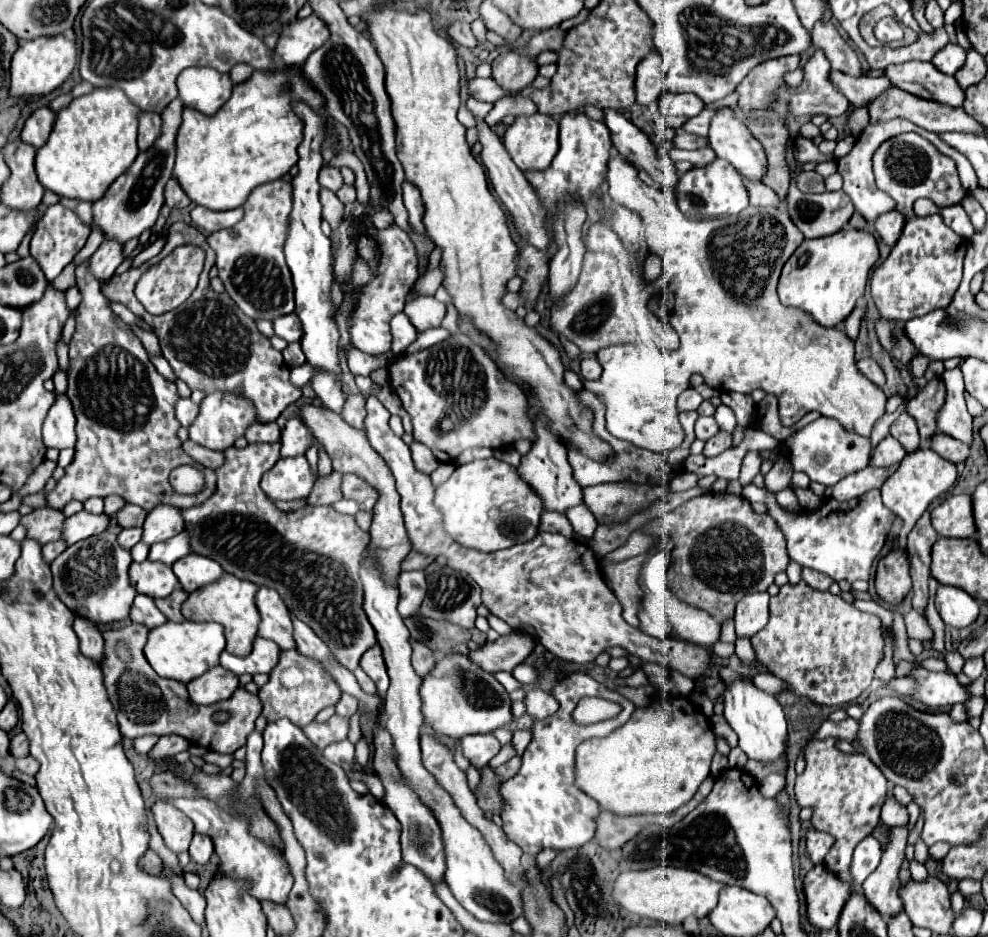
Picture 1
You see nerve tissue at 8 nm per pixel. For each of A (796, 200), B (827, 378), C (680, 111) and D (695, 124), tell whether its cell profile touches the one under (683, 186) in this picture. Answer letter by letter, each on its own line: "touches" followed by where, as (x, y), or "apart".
A: apart
B: touches (702, 219)
C: apart
D: apart

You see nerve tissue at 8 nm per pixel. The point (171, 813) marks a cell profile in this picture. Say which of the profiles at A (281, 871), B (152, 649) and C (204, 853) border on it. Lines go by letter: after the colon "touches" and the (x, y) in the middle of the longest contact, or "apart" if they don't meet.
A: touches (185, 815)
B: apart
C: touches (190, 841)

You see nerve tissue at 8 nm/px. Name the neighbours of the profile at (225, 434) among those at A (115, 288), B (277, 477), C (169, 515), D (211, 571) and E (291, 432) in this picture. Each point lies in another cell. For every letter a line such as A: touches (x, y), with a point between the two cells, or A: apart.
A: touches (242, 396)
B: apart
C: apart
D: apart
E: apart

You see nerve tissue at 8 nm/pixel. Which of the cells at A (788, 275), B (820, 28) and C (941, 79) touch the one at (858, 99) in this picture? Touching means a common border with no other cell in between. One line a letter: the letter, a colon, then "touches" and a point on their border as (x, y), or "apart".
A: apart
B: touches (846, 73)
C: touches (890, 79)

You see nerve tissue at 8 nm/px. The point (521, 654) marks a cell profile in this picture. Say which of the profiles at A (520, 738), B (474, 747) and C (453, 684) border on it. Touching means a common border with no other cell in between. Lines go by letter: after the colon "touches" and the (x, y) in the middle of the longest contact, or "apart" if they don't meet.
A: apart
B: apart
C: touches (479, 665)

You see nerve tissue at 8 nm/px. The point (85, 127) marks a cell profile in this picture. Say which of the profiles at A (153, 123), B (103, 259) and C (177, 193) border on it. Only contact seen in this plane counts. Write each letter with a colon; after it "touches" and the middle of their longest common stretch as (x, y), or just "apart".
A: touches (137, 130)
B: apart
C: apart

